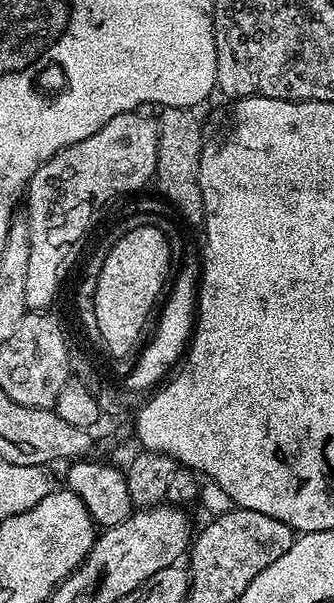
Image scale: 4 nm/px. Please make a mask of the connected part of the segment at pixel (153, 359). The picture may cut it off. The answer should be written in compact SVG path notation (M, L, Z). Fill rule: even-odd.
M187 259L174 284L170 285L168 294L158 311L157 326L153 336L144 343L144 346L138 353L138 360L135 366L130 370L127 378L123 381L126 390L135 393L144 393L143 390L154 389L182 359L190 340L192 339L193 327L196 323L197 310L197 292L199 289L200 271L197 260ZM174 364L174 366L173 366ZM173 366L173 367L172 367Z

